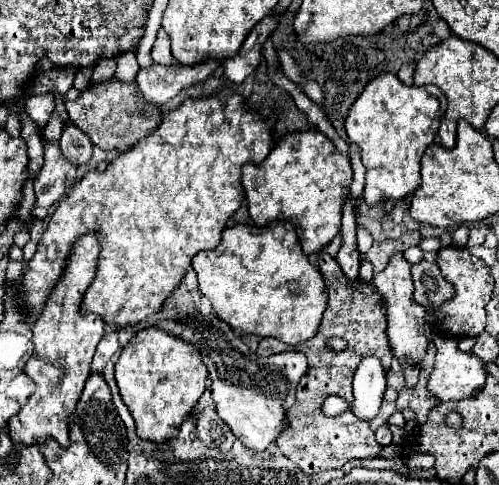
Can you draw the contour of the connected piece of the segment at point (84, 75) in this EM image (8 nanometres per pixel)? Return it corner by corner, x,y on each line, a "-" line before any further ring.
90,66
90,68
82,68
82,70
78,70
73,86
80,91
84,91
89,85
92,71
93,66

